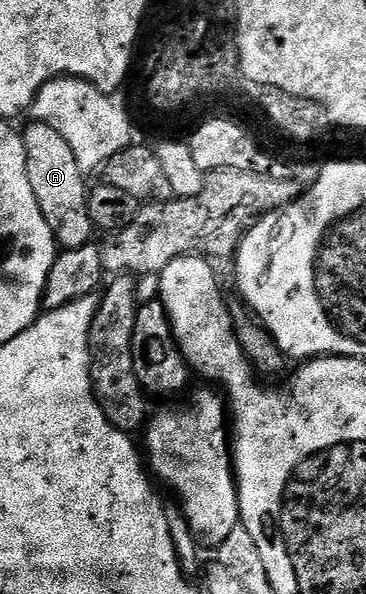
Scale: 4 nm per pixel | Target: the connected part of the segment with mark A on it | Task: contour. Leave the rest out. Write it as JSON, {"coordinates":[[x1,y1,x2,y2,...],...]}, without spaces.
{"coordinates":[[33,120,29,124,22,129,22,136,26,147,26,175,30,175,34,199,38,199,38,207,42,207,42,215,46,223,50,223,50,231,61,250,87,245,93,240,94,226,88,210,86,185,84,189,86,173,58,131,40,121]]}

